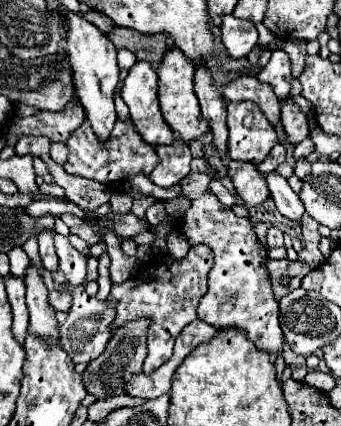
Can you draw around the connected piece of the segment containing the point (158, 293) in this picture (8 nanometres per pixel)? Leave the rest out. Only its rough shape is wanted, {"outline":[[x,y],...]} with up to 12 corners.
{"outline":[[212,251],[155,259],[150,281],[112,285],[112,329],[152,317],[144,373],[170,359],[208,289]]}

